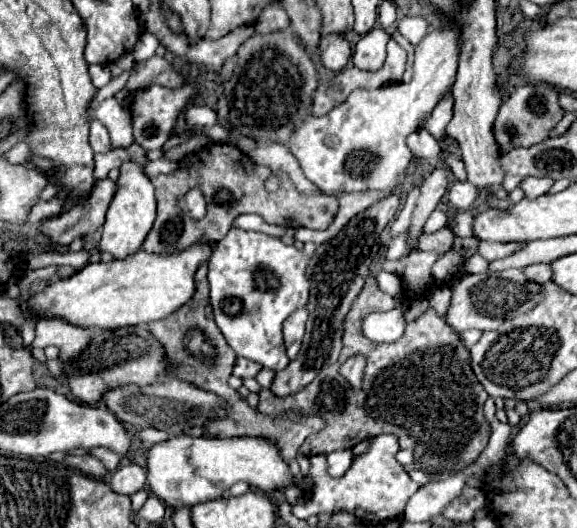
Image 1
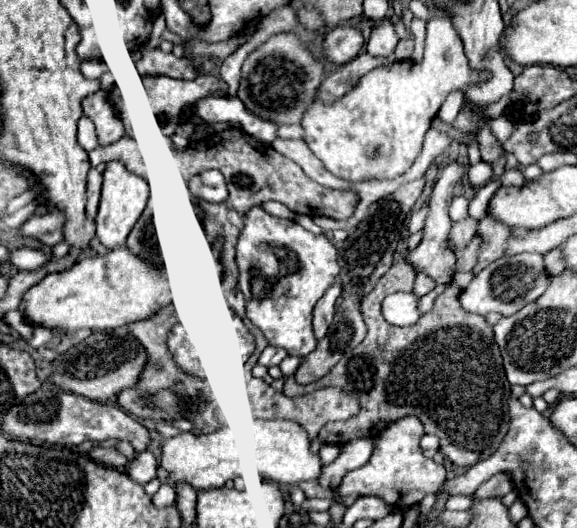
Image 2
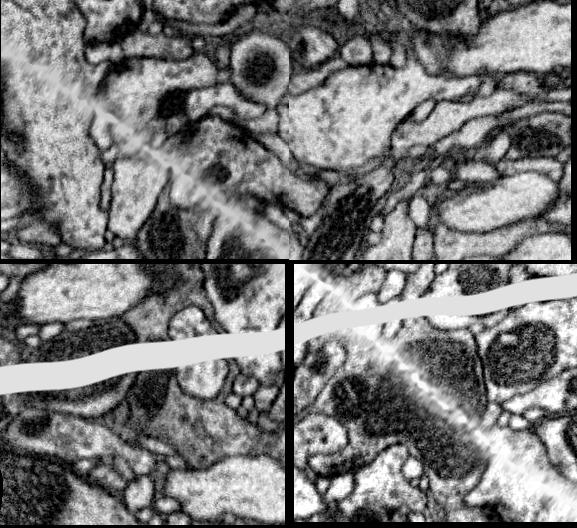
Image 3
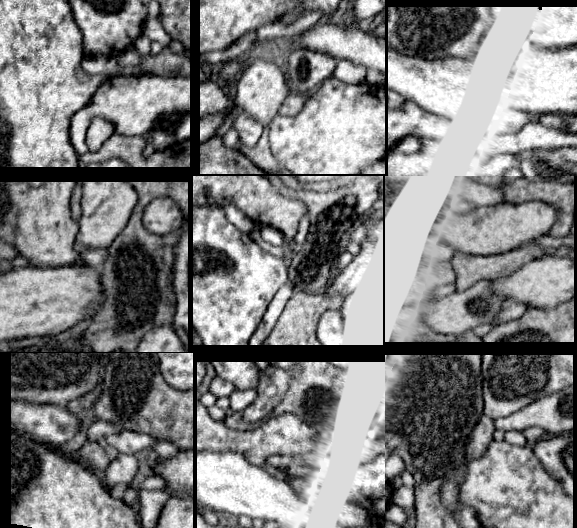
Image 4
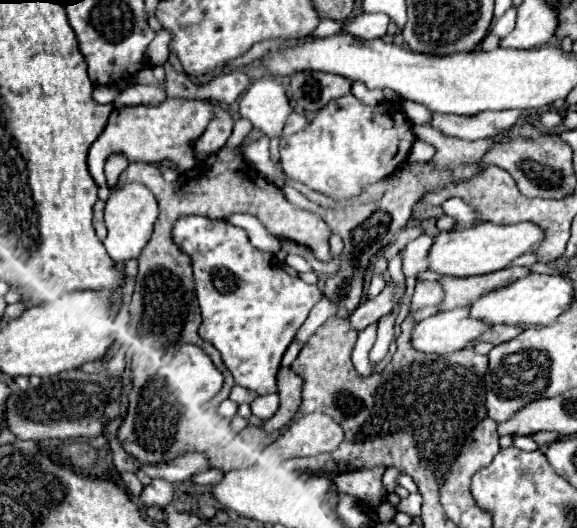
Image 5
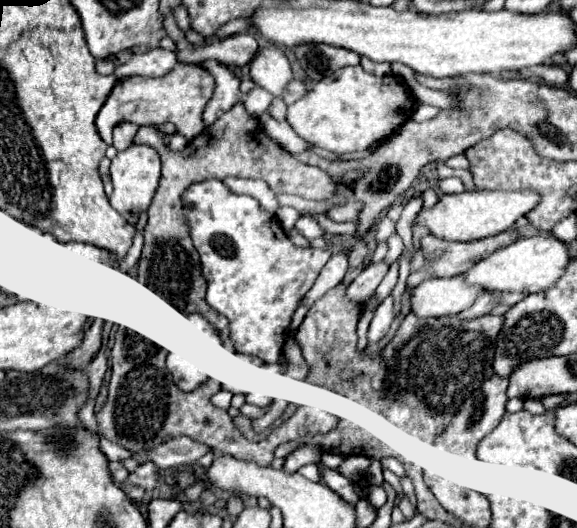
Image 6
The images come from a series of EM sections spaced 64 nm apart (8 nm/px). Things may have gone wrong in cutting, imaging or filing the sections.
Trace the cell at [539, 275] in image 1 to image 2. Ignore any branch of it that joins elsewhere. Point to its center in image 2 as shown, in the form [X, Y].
[555, 266]

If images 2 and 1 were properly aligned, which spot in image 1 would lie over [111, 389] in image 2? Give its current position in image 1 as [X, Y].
[106, 392]

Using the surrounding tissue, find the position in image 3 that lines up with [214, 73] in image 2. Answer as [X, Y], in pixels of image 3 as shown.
[203, 54]

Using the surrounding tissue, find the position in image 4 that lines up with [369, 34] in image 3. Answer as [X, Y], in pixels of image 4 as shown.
[365, 51]

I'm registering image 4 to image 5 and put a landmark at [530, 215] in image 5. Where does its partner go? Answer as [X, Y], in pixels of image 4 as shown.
[534, 198]

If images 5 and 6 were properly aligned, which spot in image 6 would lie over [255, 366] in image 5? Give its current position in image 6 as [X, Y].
[260, 333]

